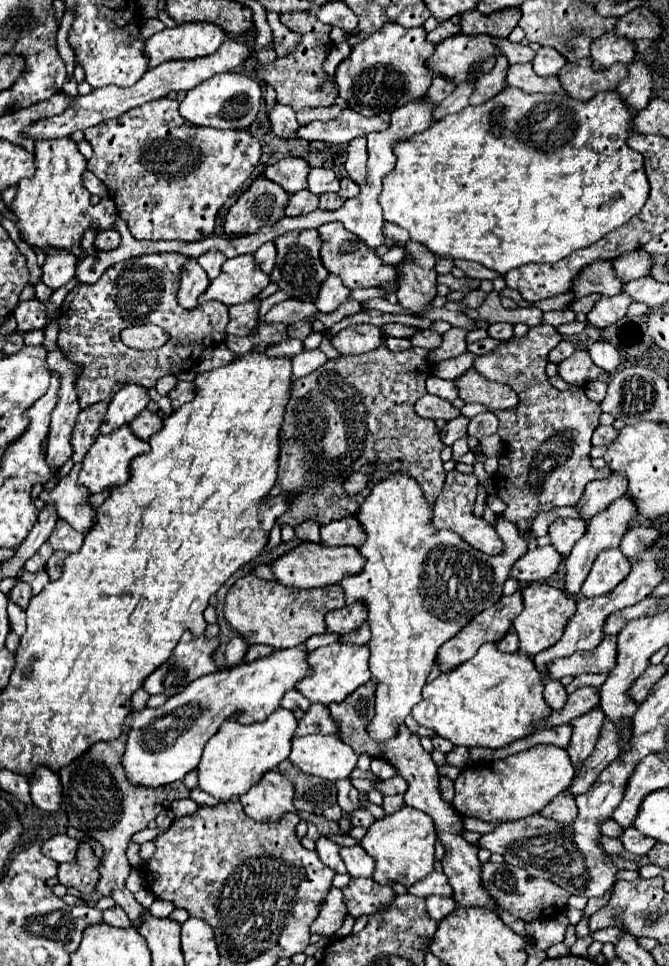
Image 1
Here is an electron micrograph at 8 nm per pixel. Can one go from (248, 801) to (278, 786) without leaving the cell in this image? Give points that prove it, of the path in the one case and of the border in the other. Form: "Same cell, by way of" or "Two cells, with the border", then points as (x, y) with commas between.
Same cell, by way of (249, 800), (263, 805)

